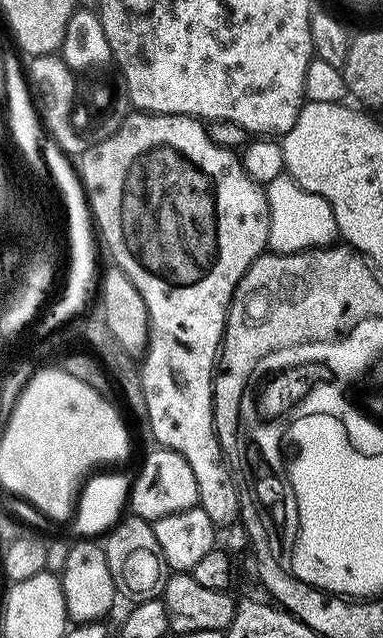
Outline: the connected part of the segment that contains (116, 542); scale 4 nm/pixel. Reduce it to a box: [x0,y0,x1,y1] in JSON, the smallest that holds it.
[101,513,169,604]

